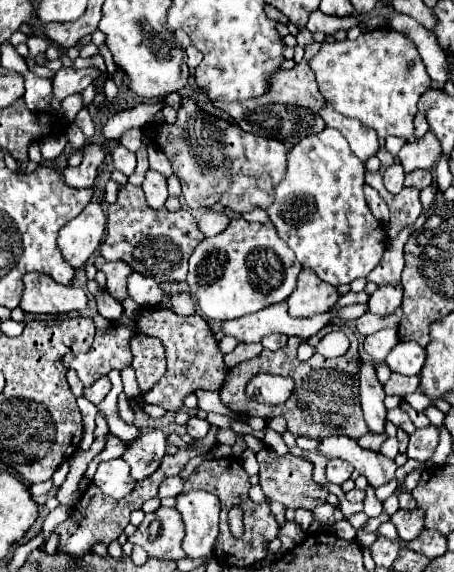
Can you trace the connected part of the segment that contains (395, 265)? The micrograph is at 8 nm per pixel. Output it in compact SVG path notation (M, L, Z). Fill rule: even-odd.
M433 202L433 206L427 210L427 214L423 214L413 226L409 226L407 230L401 230L401 234L397 236L397 240L389 240L383 260L377 264L377 268L375 268L369 276L354 280L350 284L351 291L356 293L363 291L368 281L374 282L379 286L379 284L391 284L391 282L399 282L399 280L401 280L401 270L403 270L403 246L405 246L405 242L409 240L409 234L411 234L413 230L421 228L421 226L427 222L427 218L429 218L429 214L433 212L433 208L435 208L435 202Z

